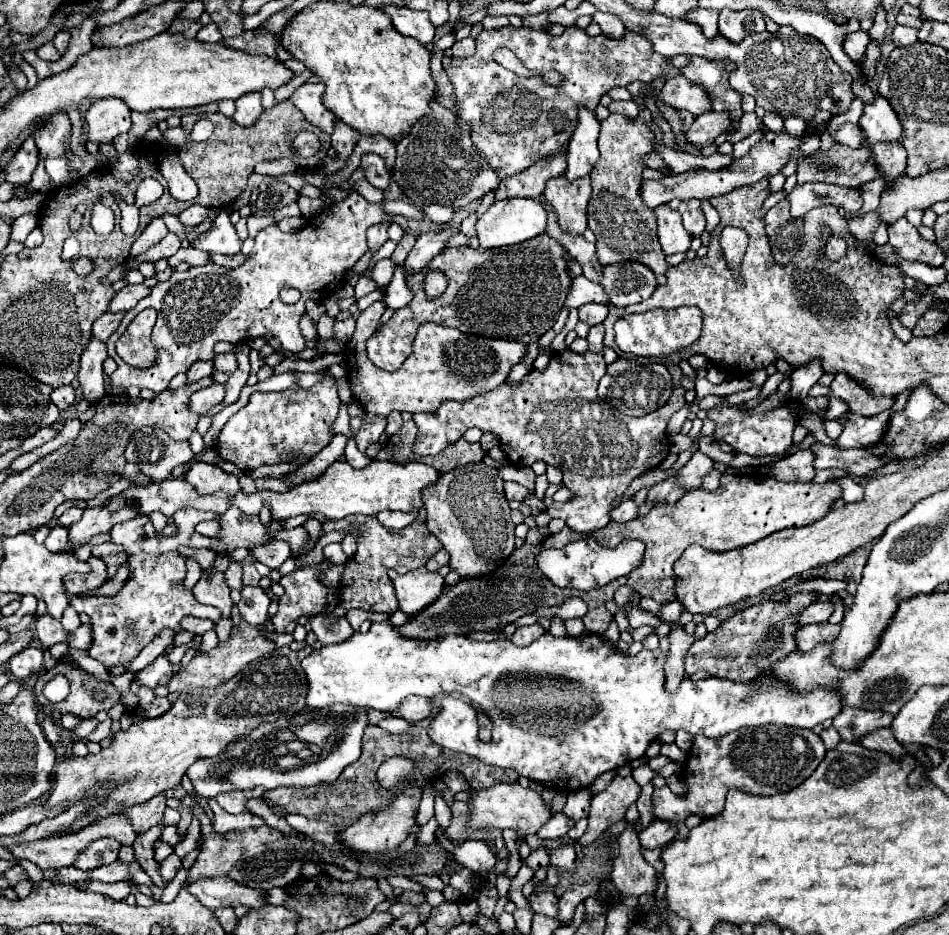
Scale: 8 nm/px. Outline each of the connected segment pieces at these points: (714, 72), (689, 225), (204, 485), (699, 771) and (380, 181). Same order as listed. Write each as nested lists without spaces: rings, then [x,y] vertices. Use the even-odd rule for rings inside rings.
[[[692,57],[692,61],[682,67],[682,75],[694,83],[702,85],[708,91],[708,97],[712,101],[712,111],[728,111],[732,129],[728,133],[734,133],[740,125],[742,117],[742,95],[736,93],[728,85],[728,61],[708,61],[704,57]]]
[[[672,199],[668,205],[672,209],[676,209],[678,213],[682,213],[682,223],[686,227],[686,231],[690,235],[702,235],[704,233],[704,227],[706,227],[706,221],[704,221],[704,213],[702,213],[702,207],[700,207],[700,199],[694,199],[694,201],[676,201]]]
[[[194,461],[186,471],[184,479],[200,493],[216,493],[216,491],[238,493],[240,491],[238,479],[234,475],[224,473],[218,465],[208,465],[202,461]]]
[[[760,725],[760,727],[744,727],[716,739],[710,737],[706,739],[704,735],[696,735],[686,759],[686,767],[682,771],[688,793],[674,795],[668,787],[654,789],[652,813],[658,819],[678,821],[676,823],[680,825],[678,837],[686,837],[688,829],[684,825],[684,819],[692,813],[700,815],[702,819],[720,813],[730,787],[752,795],[774,795],[790,791],[816,771],[824,755],[826,749],[822,739],[814,735],[810,729]]]
[[[368,153],[368,157],[362,157],[362,169],[366,173],[366,179],[370,185],[374,185],[376,189],[382,189],[386,191],[388,185],[390,185],[390,173],[386,169],[386,163],[380,155],[374,155],[374,153]]]

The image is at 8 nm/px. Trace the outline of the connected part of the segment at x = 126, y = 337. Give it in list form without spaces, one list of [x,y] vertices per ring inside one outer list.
[[[146,309],[132,319],[124,335],[118,339],[118,355],[132,367],[150,367],[156,363],[156,345],[151,341],[156,311]]]

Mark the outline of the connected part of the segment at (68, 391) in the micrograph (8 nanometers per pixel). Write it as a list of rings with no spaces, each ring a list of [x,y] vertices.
[[[64,385],[64,387],[54,389],[50,397],[52,397],[52,403],[54,403],[58,409],[68,409],[68,407],[72,407],[74,401],[76,401],[76,393],[74,393],[74,389],[72,389],[70,385]]]

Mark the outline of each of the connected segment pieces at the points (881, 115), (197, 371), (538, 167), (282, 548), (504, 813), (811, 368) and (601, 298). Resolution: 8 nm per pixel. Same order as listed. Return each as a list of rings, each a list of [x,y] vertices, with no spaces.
[[[876,95],[872,105],[864,105],[864,113],[860,117],[860,127],[868,139],[868,143],[902,143],[904,129],[894,109],[884,101],[884,97]]]
[[[200,361],[200,363],[196,363],[190,371],[186,371],[186,375],[188,375],[188,383],[186,383],[186,385],[196,383],[198,379],[208,377],[210,373],[212,373],[212,361],[210,361],[210,363],[208,363],[208,361]]]
[[[566,153],[560,157],[552,157],[552,161],[536,161],[532,169],[524,169],[516,175],[510,175],[500,181],[494,189],[494,199],[510,199],[510,197],[542,197],[546,181],[552,177],[560,177],[564,173]]]
[[[270,541],[266,545],[254,547],[252,549],[252,557],[264,565],[268,565],[270,569],[278,569],[290,555],[290,547],[286,541]]]
[[[498,783],[492,789],[482,789],[482,791],[474,791],[474,799],[472,799],[472,819],[470,825],[476,829],[482,827],[498,827],[498,829],[506,829],[512,827],[520,837],[526,837],[528,833],[536,833],[554,813],[562,811],[562,805],[566,801],[566,795],[557,792],[550,801],[546,803],[536,791],[532,789],[524,789],[518,783]]]
[[[812,361],[812,365],[806,365],[804,369],[794,369],[790,375],[790,397],[794,401],[806,399],[810,387],[816,385],[820,377],[820,365],[816,365],[816,361]]]
[[[578,275],[572,281],[572,289],[566,297],[566,307],[580,307],[586,303],[604,303],[606,305],[608,295],[598,283],[592,283],[584,275]]]

